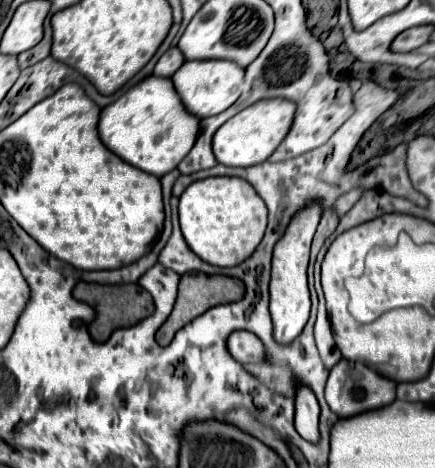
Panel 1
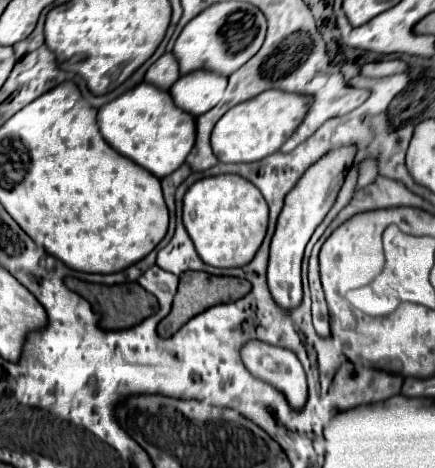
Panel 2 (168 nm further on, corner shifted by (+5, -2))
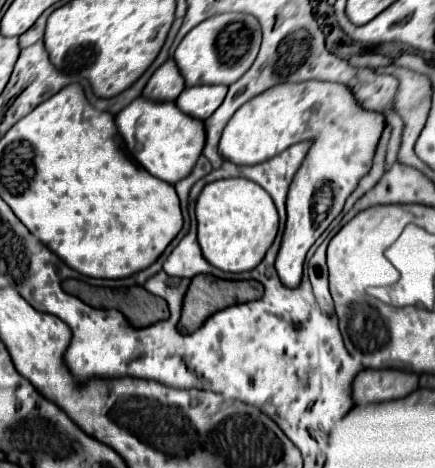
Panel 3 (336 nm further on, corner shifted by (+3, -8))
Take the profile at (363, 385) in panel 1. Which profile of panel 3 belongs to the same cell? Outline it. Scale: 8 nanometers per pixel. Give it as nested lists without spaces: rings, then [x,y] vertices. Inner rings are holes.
[[[362,370],[352,382],[354,406],[396,400],[414,392],[418,374],[404,370]]]

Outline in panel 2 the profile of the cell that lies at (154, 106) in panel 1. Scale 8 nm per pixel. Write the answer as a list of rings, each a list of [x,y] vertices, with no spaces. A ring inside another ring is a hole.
[[[146,82],[98,110],[98,126],[106,142],[158,178],[178,170],[196,140],[196,118],[178,110],[168,92]]]

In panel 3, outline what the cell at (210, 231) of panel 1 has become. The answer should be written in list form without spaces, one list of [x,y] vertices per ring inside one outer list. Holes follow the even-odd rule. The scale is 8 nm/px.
[[[246,178],[210,182],[196,200],[198,244],[204,258],[224,272],[256,268],[278,234],[278,212],[270,194]]]

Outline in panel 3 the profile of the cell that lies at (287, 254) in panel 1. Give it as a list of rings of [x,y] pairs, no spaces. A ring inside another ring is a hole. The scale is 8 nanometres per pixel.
[[[318,80],[272,86],[268,92],[258,94],[256,98],[246,102],[242,108],[238,108],[238,112],[234,112],[234,116],[226,124],[222,138],[220,138],[218,152],[224,160],[230,160],[238,166],[252,166],[252,164],[264,162],[286,150],[292,144],[296,144],[296,142],[314,140],[304,164],[300,166],[300,170],[296,172],[292,180],[292,186],[289,187],[286,198],[288,217],[284,234],[282,234],[282,244],[280,244],[278,256],[276,256],[276,272],[278,272],[280,282],[286,288],[298,288],[308,248],[330,226],[330,222],[342,212],[344,202],[352,194],[352,190],[358,186],[358,180],[364,174],[368,174],[382,130],[384,130],[384,116],[382,114],[362,110],[358,106],[358,102],[352,100],[352,92],[348,88],[344,88],[342,84],[326,84],[326,82],[318,82]],[[324,188],[332,190],[334,196],[316,196]]]

